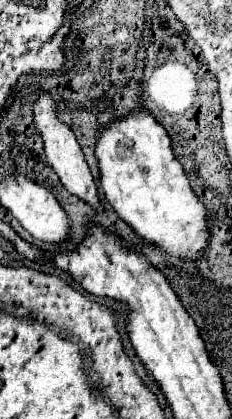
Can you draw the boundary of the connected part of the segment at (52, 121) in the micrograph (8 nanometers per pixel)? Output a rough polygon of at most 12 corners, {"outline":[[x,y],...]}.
{"outline":[[45,90],[33,106],[47,162],[63,186],[103,210],[73,130]]}

